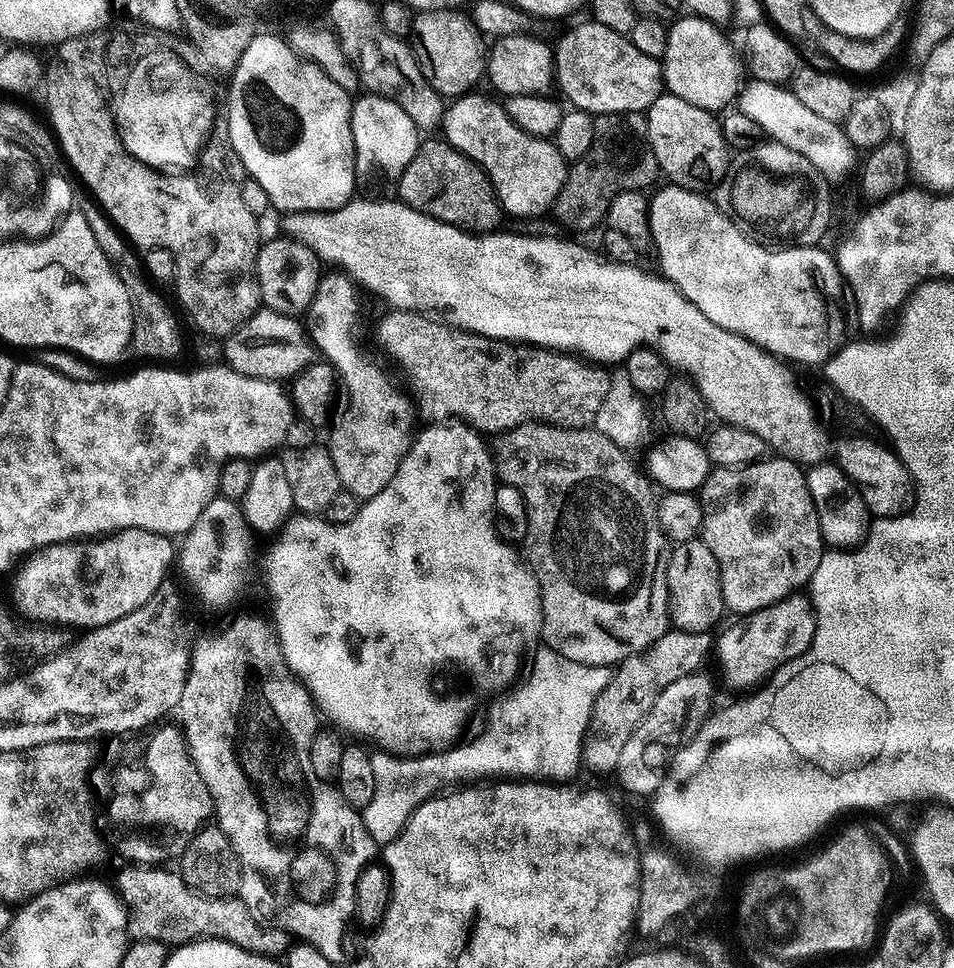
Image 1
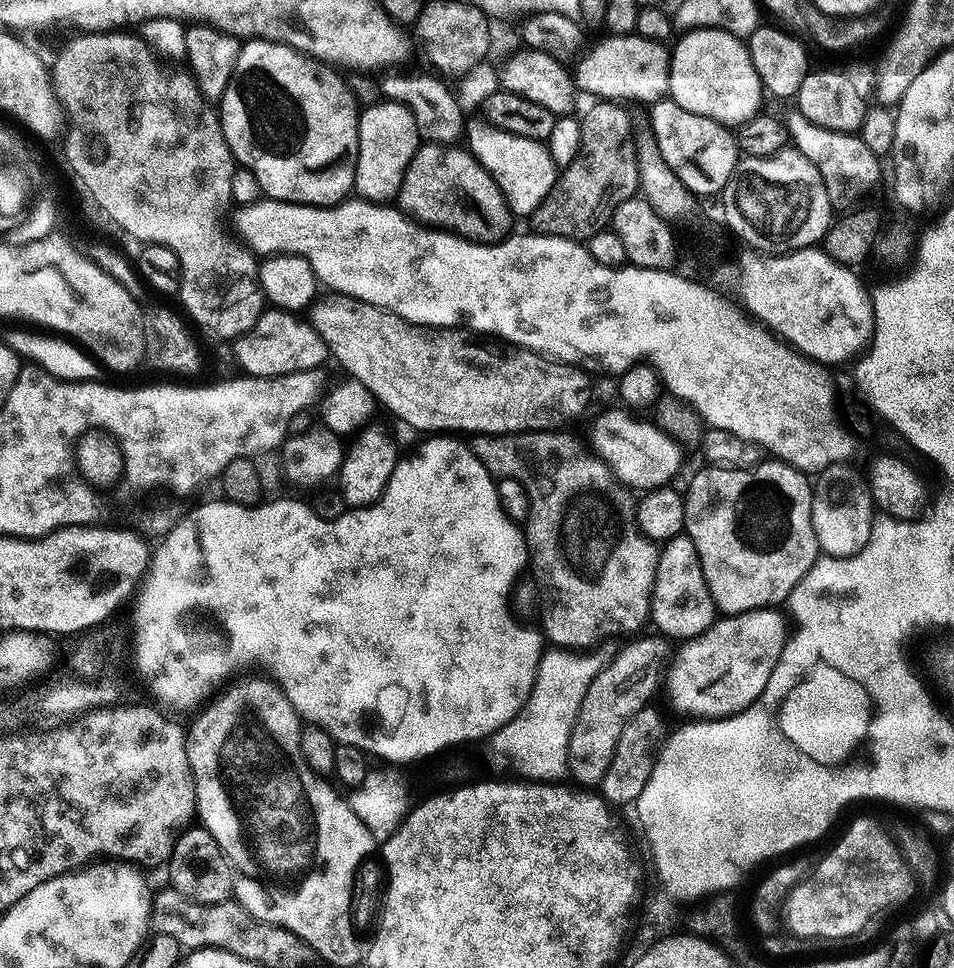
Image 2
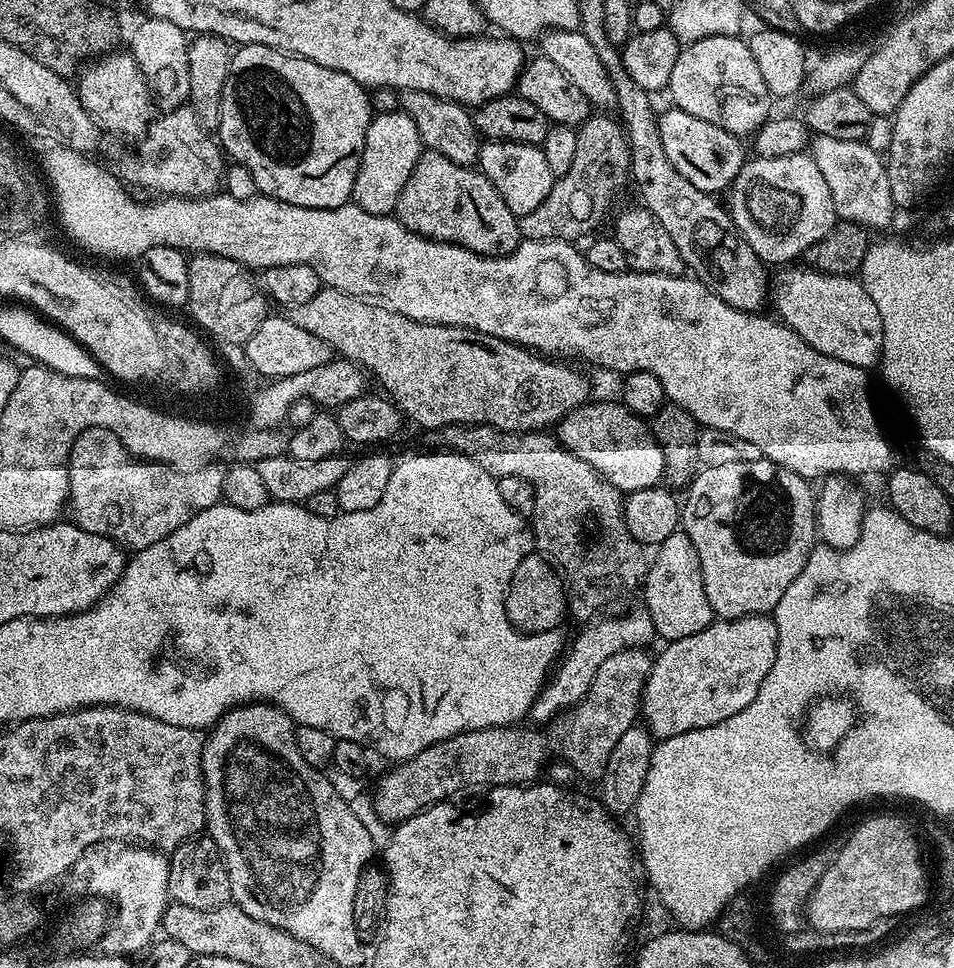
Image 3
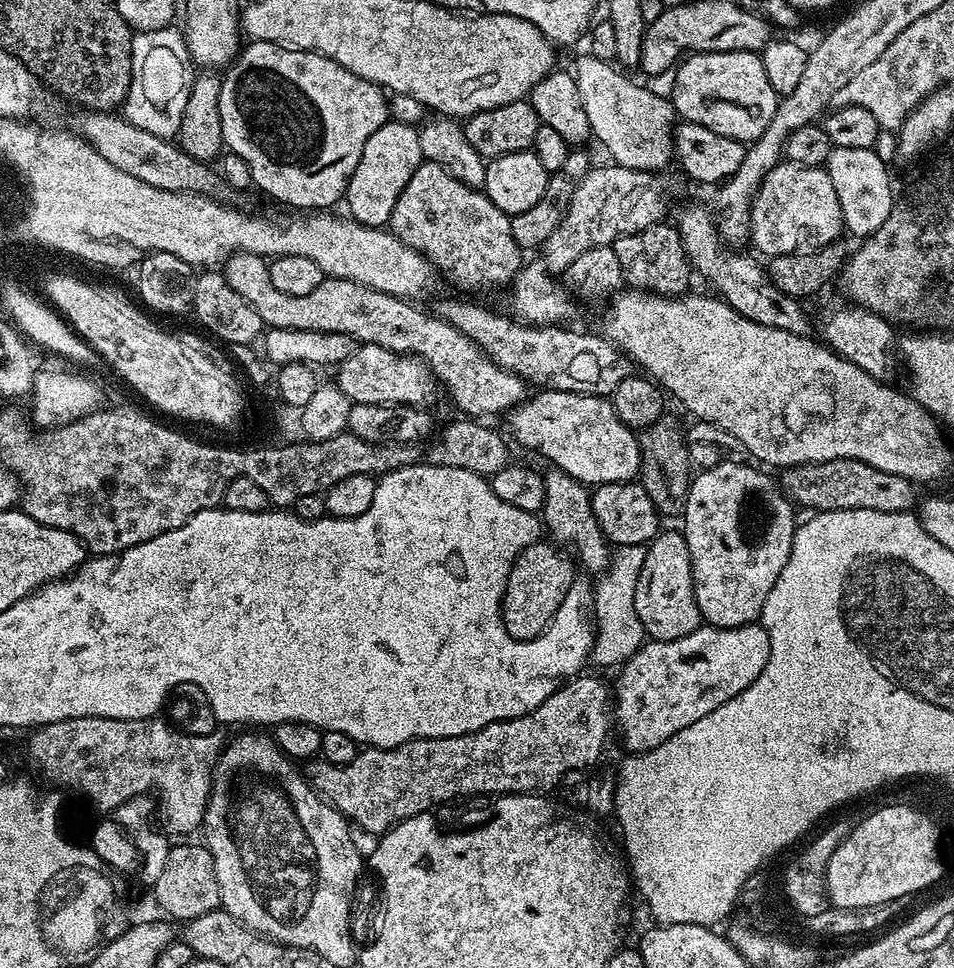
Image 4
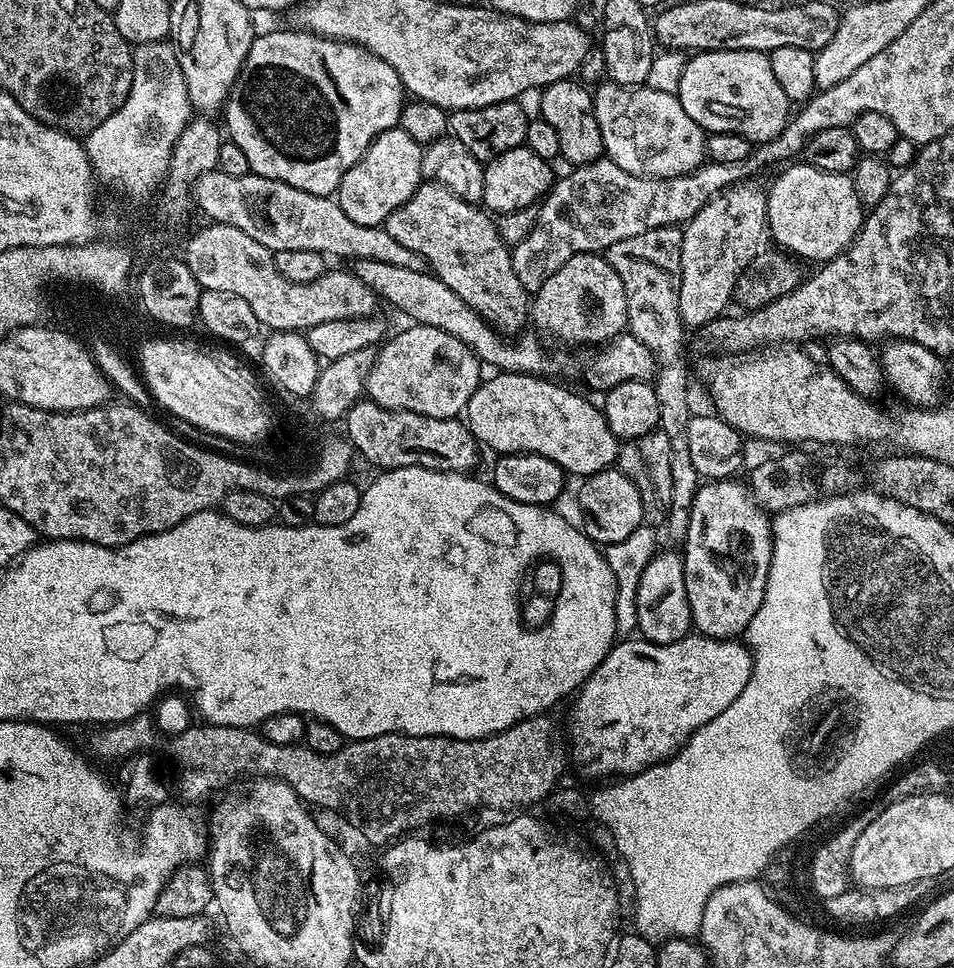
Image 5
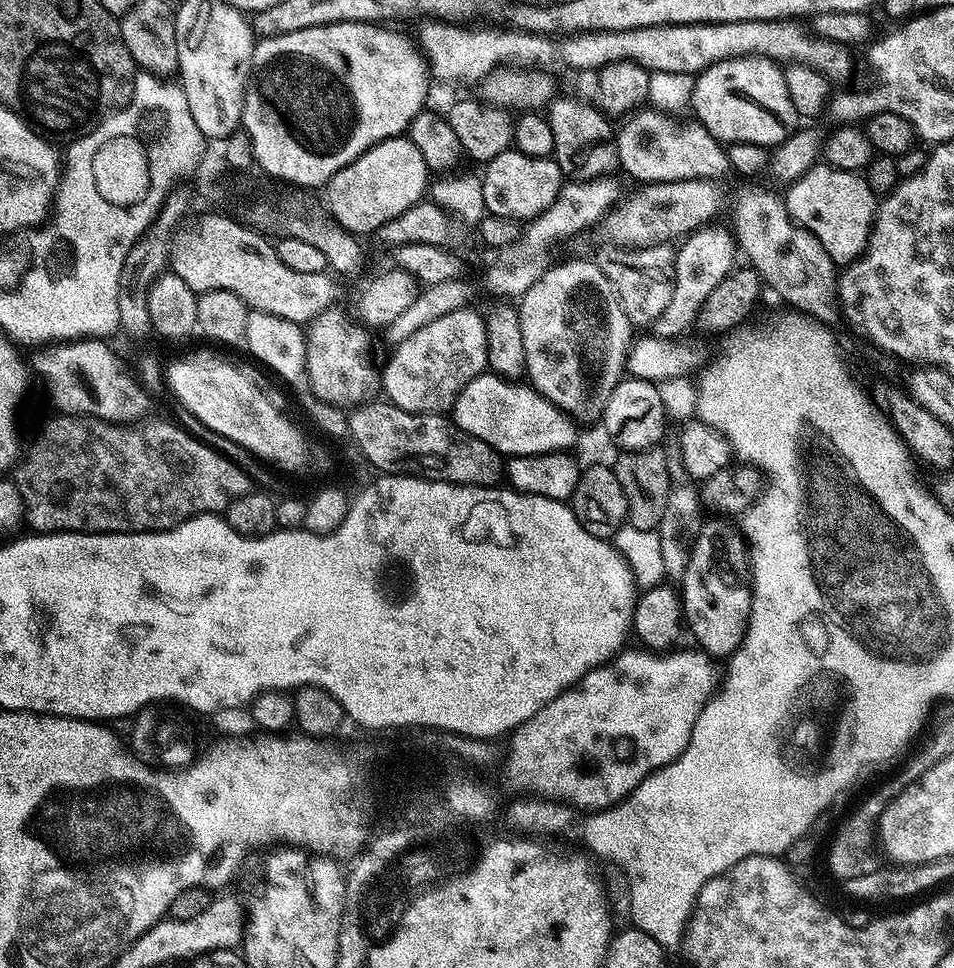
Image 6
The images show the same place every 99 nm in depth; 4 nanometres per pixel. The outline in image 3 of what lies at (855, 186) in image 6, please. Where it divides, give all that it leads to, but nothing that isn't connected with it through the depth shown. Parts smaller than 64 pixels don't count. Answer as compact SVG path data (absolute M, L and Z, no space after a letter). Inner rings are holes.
M804 152L769 160L749 159L732 180L731 192L726 204L736 229L768 266L784 266L795 261L795 256L803 257L838 220L826 178Z

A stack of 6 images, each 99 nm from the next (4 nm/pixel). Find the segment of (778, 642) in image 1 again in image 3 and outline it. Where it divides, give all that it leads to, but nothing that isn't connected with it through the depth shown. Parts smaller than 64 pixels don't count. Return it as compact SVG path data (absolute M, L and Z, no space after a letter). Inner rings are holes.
M768 614L743 616L737 620L717 619L706 630L690 634L690 638L678 638L665 643L664 649L655 653L642 693L642 720L645 720L643 723L648 732L657 741L669 740L672 736L717 724L741 712L758 694L766 674L770 674L777 646L776 622Z

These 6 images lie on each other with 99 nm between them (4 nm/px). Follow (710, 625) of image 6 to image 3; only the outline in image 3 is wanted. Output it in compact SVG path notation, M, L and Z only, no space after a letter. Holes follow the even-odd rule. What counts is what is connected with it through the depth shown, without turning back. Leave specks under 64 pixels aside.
M745 458L722 466L701 467L692 477L686 495L682 500L682 531L698 550L702 586L713 613L722 620L771 613L818 540L813 485L769 460Z

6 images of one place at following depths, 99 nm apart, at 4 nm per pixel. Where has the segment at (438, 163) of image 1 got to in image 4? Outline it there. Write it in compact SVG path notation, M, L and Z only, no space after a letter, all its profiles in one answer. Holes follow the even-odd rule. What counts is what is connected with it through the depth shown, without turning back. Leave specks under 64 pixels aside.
M429 160L410 174L406 190L394 202L387 227L406 246L425 256L437 273L445 272L458 287L472 292L507 289L522 267L522 249L514 242L512 217L498 210L481 189L458 182Z

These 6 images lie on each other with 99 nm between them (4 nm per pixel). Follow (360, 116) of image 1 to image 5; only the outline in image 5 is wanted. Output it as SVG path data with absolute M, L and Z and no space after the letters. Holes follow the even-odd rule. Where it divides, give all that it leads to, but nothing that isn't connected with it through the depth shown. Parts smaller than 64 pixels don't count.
M399 126L386 130L376 141L364 151L364 156L357 164L350 166L346 174L342 174L340 187L334 193L334 199L340 203L342 210L358 226L381 227L402 202L406 202L414 194L414 190L422 182L422 158L424 148L406 130Z

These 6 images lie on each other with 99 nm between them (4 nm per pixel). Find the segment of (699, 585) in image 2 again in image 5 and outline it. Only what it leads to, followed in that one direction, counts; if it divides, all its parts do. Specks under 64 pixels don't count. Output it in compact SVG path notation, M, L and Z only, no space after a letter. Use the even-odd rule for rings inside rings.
M660 550L654 558L650 558L646 570L642 570L642 582L638 582L636 605L638 606L636 627L643 639L655 644L669 644L678 642L693 631L692 615L686 598L684 558L679 551Z

